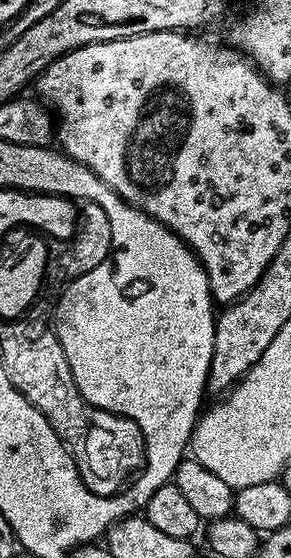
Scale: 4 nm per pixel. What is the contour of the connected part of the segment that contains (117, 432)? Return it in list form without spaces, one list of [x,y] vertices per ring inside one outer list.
[[[80,398],[81,406],[65,408],[61,426],[55,434],[65,444],[76,462],[81,481],[97,496],[112,496],[122,491],[125,480],[144,467],[146,440],[138,424],[124,416],[103,411]]]

